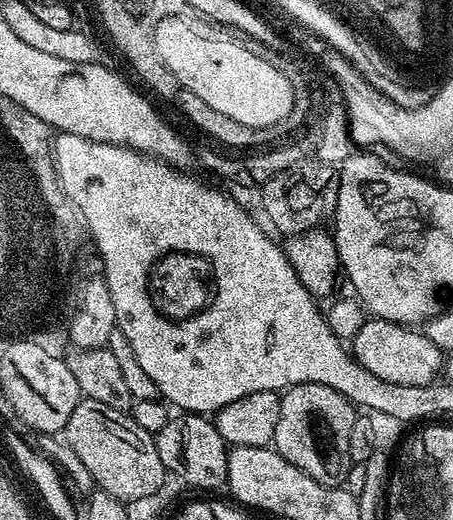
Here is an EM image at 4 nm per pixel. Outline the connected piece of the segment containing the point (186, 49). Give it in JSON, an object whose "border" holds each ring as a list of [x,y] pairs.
{"border":[[[182,16],[164,19],[154,30],[154,47],[162,63],[170,69],[172,76],[176,76],[179,87],[181,87],[187,95],[204,100],[204,104],[208,104],[211,108],[216,108],[216,112],[224,112],[224,116],[232,116],[232,120],[240,120],[240,124],[248,124],[249,126],[271,126],[277,122],[286,122],[287,119],[289,119],[289,114],[292,113],[293,110],[296,110],[296,95],[294,96],[296,90],[295,87],[290,86],[288,78],[286,78],[282,72],[274,68],[272,64],[268,64],[267,61],[260,60],[257,56],[252,56],[251,52],[248,52],[247,49],[242,46],[241,41],[234,40],[234,42],[229,42],[226,38],[205,38],[204,35],[197,34],[185,20],[186,18]]]}

